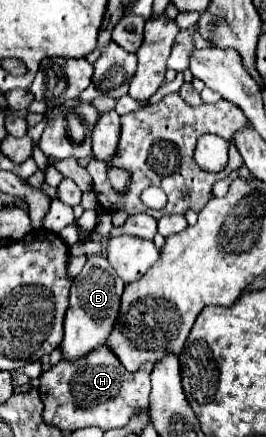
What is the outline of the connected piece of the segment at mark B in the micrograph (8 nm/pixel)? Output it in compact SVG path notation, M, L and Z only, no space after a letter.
M101 255L87 257L83 271L73 279L71 303L65 315L65 337L61 341L61 355L65 361L75 361L105 345L119 315L123 289L125 289L125 283L113 271L113 267L105 257Z

